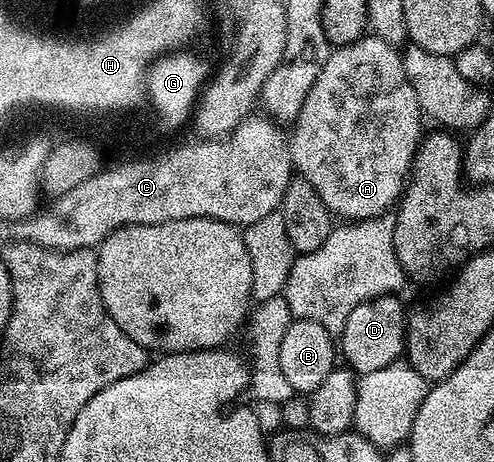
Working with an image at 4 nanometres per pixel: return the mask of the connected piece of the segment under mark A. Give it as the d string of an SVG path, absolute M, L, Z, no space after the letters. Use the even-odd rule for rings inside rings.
M383 43L339 45L331 52L318 81L312 83L308 99L304 99L302 116L289 134L290 160L294 168L324 199L335 218L346 223L367 221L389 214L403 194L414 153L418 149L424 114L418 108L416 91L406 82L402 53Z

